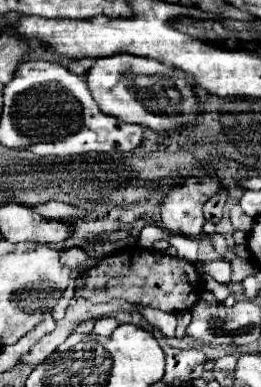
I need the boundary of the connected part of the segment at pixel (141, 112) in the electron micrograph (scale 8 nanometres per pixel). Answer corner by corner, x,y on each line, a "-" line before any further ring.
130,53
100,57
88,69
86,83
94,101
106,115
128,123
140,123
154,131
170,131
176,127
186,127
196,117
198,101
184,73
148,57
136,57

